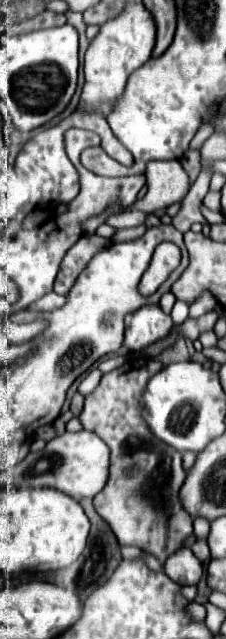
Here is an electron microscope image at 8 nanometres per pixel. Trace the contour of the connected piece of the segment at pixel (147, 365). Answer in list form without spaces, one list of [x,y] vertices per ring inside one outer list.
[[[128,356],[120,368],[104,374],[98,388],[86,396],[80,422],[86,430],[98,434],[110,448],[110,478],[104,490],[94,498],[96,512],[110,524],[120,546],[136,546],[164,564],[164,560],[180,550],[184,540],[192,534],[192,516],[180,500],[180,488],[186,480],[182,454],[160,444],[160,440],[148,432],[138,408],[138,398],[146,382],[158,370],[162,370],[162,364],[154,358]]]

